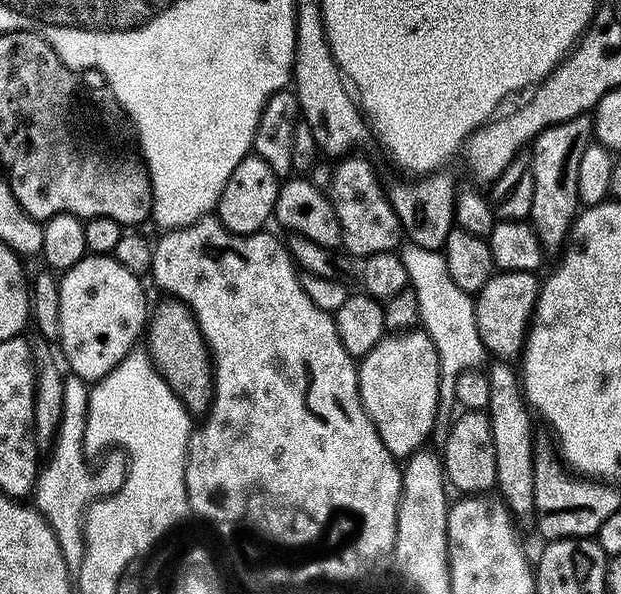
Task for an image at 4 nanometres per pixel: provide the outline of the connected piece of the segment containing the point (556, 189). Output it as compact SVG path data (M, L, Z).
M590 116L574 117L551 125L535 136L530 142L529 153L533 167L533 207L529 218L537 231L537 239L544 250L562 250L567 244L567 234L571 231L581 206L577 195L577 174L581 154L593 141L593 121Z

